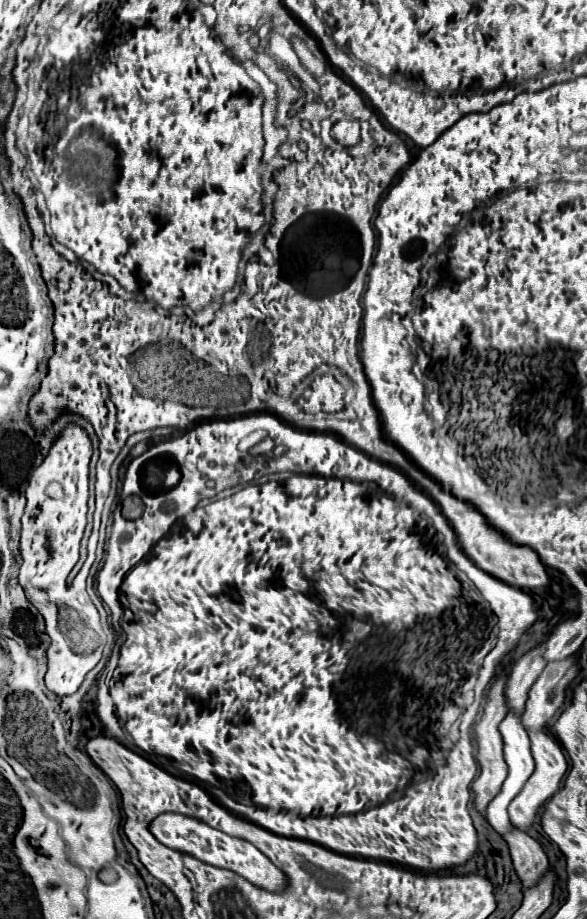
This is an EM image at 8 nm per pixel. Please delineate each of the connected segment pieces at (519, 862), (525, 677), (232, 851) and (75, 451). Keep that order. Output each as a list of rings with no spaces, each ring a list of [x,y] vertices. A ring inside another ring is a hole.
[[[515,829],[515,833],[503,835],[503,839],[509,843],[513,867],[523,883],[523,889],[535,887],[549,869],[549,859],[545,851],[533,837],[519,829]]]
[[[543,645],[537,649],[531,649],[529,653],[525,653],[519,661],[513,663],[513,673],[509,673],[507,683],[505,683],[505,701],[507,701],[507,709],[515,715],[521,715],[525,711],[525,703],[527,703],[527,693],[531,689],[531,685],[537,681],[537,677],[541,675],[541,671],[545,669],[545,659],[541,657],[543,653]]]
[[[161,813],[159,817],[155,817],[151,821],[149,831],[169,849],[175,849],[179,853],[187,853],[191,857],[195,855],[199,861],[203,861],[207,865],[229,869],[265,891],[273,891],[273,893],[287,891],[287,885],[289,885],[287,875],[277,865],[273,865],[271,859],[265,857],[255,845],[251,845],[249,841],[243,841],[243,839],[231,837],[215,827],[209,827],[207,823],[203,823],[195,817],[189,817],[183,813]]]
[[[73,425],[63,431],[63,435],[53,443],[45,461],[31,473],[27,487],[27,507],[23,517],[33,517],[31,513],[39,513],[33,519],[21,519],[21,555],[23,565],[19,571],[19,583],[23,585],[41,585],[47,587],[49,603],[69,601],[67,577],[79,559],[79,541],[83,537],[87,525],[87,497],[89,497],[89,461],[91,461],[91,441],[87,433]],[[53,481],[63,485],[63,497],[51,499],[45,495],[45,487]]]

